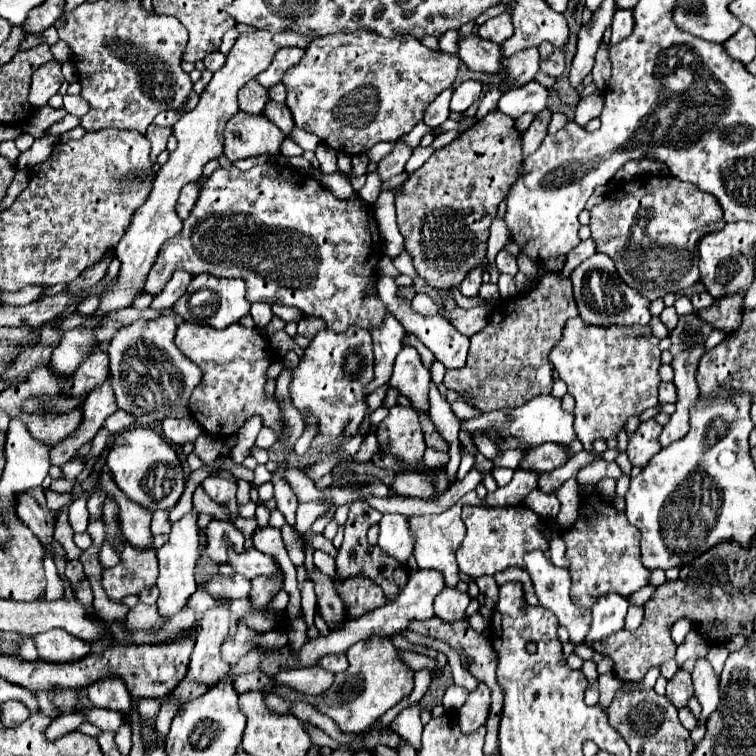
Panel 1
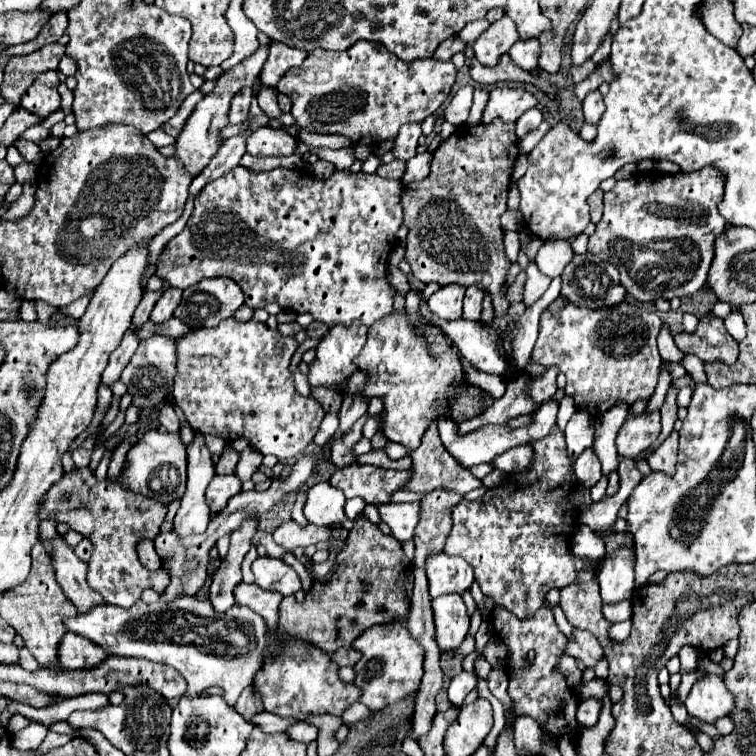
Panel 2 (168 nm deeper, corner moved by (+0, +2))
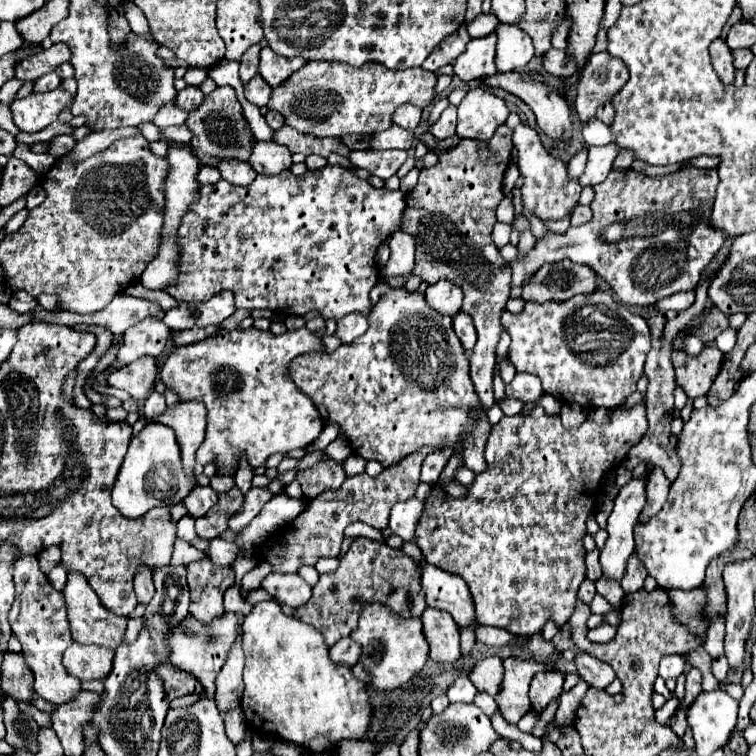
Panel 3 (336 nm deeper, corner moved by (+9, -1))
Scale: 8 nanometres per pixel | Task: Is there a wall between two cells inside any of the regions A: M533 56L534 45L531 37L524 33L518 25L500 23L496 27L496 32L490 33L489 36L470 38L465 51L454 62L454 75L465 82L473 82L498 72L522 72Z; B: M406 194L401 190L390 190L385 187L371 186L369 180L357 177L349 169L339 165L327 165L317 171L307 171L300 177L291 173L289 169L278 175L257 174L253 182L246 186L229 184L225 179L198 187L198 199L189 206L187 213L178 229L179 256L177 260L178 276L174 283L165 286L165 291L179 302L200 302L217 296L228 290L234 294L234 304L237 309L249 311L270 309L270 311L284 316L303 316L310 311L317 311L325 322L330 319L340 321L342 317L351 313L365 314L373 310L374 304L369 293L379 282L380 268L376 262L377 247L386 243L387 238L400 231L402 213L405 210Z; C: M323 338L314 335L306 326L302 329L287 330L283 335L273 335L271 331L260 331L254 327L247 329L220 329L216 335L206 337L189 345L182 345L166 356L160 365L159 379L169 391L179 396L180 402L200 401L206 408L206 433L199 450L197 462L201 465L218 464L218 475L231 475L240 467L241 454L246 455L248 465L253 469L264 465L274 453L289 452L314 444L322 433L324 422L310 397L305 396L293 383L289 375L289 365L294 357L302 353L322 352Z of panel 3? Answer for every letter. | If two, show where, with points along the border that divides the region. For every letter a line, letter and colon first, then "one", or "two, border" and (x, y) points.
A: two, border (496, 32), (494, 65), (498, 71)
B: one
C: one

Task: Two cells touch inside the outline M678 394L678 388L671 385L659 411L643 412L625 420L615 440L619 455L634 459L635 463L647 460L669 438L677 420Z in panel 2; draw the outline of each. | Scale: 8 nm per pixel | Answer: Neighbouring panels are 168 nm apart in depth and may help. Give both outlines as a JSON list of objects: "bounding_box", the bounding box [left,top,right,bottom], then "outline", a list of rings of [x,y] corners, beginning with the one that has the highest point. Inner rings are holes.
[{"bounding_box":[634,385,679,463],"outline":[[[671,385],[670,388],[668,388],[668,393],[666,393],[662,408],[659,410],[659,415],[661,417],[661,432],[656,441],[654,441],[647,450],[643,450],[642,453],[634,457],[635,463],[639,462],[639,460],[647,460],[647,458],[662,445],[666,438],[669,438],[670,434],[672,434],[674,423],[677,420],[676,412],[679,408],[677,403],[678,394],[679,390],[676,386]]]},{"bounding_box":[615,411,661,459],"outline":[[[659,411],[643,412],[628,417],[616,435],[615,446],[619,455],[634,459],[656,441],[661,432]]]}]

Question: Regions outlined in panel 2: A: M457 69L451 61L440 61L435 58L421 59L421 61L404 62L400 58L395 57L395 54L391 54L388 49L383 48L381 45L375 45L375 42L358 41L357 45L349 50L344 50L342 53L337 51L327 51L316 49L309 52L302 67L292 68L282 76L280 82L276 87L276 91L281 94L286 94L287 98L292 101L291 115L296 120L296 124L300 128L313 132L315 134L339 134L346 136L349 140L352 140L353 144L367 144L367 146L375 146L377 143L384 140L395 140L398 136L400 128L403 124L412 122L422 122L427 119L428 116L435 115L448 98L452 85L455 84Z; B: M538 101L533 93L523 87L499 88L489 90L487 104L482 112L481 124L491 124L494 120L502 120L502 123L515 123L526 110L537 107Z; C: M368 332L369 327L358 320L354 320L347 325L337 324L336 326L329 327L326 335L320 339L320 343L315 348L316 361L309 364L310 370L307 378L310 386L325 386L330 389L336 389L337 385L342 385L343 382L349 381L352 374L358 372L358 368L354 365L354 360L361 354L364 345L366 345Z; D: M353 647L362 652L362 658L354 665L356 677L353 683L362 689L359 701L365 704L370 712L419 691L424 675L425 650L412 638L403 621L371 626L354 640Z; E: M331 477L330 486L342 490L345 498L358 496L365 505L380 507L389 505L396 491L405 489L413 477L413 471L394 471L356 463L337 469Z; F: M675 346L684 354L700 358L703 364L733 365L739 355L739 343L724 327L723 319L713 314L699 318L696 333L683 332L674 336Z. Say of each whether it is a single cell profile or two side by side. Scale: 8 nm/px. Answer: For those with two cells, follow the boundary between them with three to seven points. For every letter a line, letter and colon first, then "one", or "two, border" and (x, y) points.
A: one
B: one
C: one
D: one
E: one
F: one

